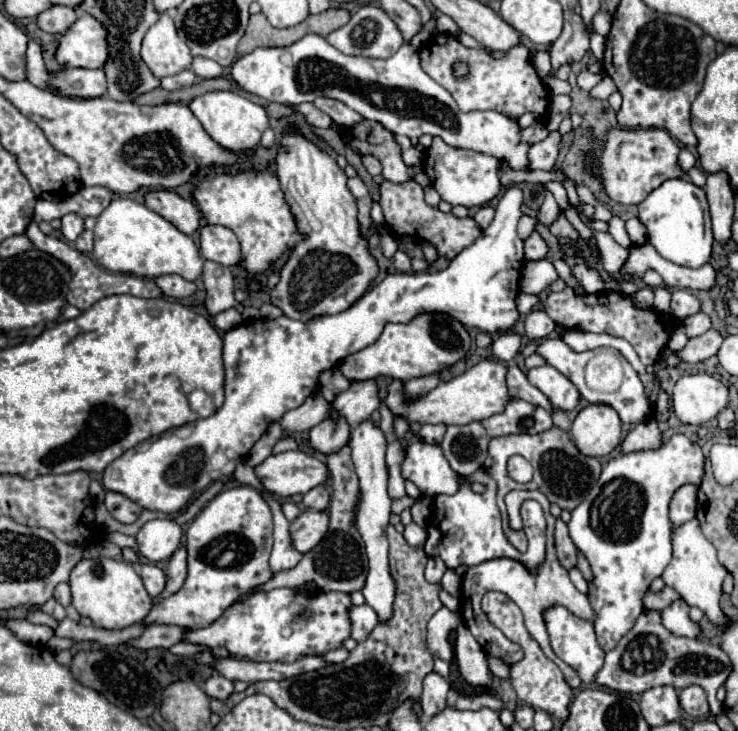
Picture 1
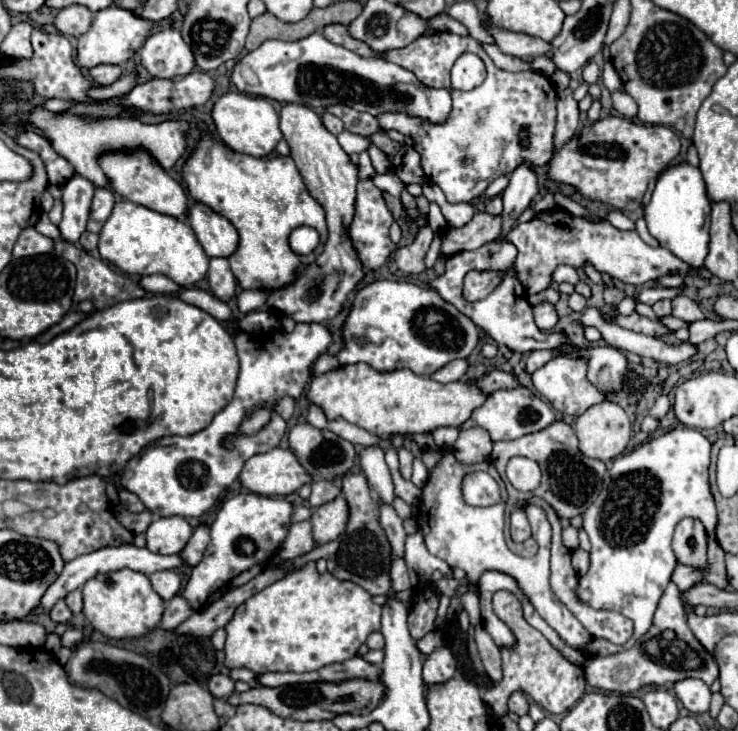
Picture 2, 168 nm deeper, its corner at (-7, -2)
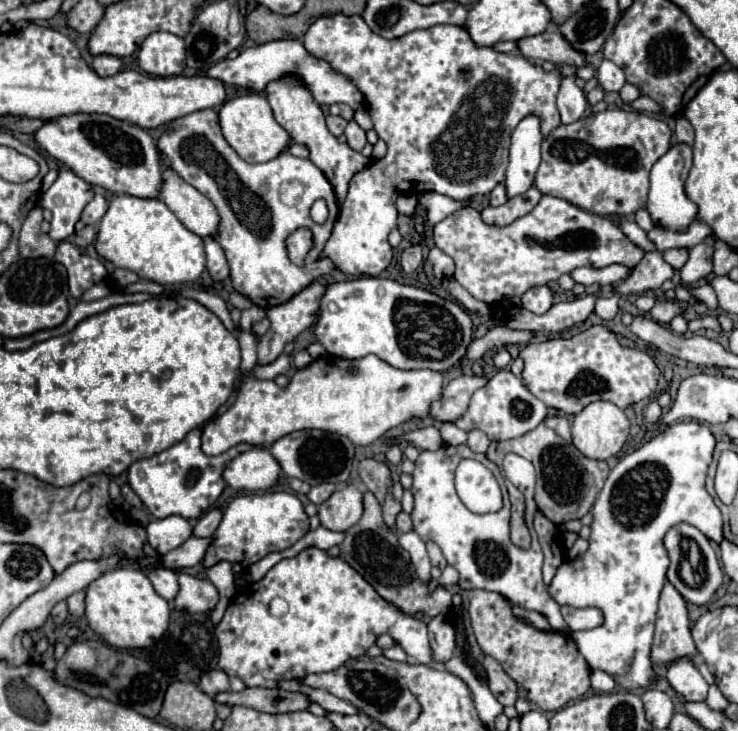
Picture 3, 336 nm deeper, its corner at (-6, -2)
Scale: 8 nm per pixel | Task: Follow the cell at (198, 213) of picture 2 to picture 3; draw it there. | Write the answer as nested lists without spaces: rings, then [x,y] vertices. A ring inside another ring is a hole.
[[[171,168],[163,172],[161,200],[193,234],[199,238],[217,238],[221,222],[217,208],[199,190],[183,182]]]

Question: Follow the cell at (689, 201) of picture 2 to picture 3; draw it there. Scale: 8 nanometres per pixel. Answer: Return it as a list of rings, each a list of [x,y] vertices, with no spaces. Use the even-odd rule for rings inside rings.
[[[675,144],[651,168],[651,188],[649,188],[647,210],[649,210],[651,220],[653,220],[655,226],[659,224],[665,230],[687,232],[687,228],[695,222],[697,206],[685,194],[685,180],[689,176],[691,166],[693,166],[693,152],[691,152],[691,148],[687,144]]]

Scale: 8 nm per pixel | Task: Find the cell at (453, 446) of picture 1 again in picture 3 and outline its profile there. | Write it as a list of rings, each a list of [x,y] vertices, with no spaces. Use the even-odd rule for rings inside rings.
[[[471,430],[469,438],[467,438],[467,446],[475,452],[487,452],[489,448],[489,438],[487,434],[483,434],[481,430]]]

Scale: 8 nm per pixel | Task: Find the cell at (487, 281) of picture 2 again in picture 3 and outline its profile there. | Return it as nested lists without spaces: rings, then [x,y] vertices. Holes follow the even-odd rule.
[[[543,196],[529,214],[503,228],[487,226],[477,210],[465,206],[435,224],[433,242],[455,260],[455,280],[483,302],[523,296],[529,288],[559,280],[561,274],[579,266],[605,268],[621,264],[633,270],[645,256],[609,218],[591,214],[555,196]]]

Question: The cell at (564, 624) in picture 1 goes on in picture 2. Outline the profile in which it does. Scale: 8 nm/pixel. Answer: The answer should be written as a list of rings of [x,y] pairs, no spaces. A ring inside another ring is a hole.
[[[444,452],[440,462],[434,468],[430,468],[428,480],[422,486],[422,500],[420,500],[420,512],[418,512],[418,528],[424,536],[426,548],[434,556],[438,556],[446,564],[450,564],[452,568],[462,568],[466,572],[466,578],[474,584],[478,584],[480,576],[488,570],[504,572],[504,574],[512,576],[518,582],[520,590],[528,596],[528,600],[532,602],[536,612],[552,628],[556,628],[556,632],[566,640],[566,644],[582,650],[592,640],[592,636],[574,618],[574,614],[552,594],[550,584],[548,584],[548,576],[550,576],[550,524],[546,520],[546,514],[538,506],[526,508],[526,514],[528,514],[530,524],[532,524],[532,538],[540,546],[538,554],[532,558],[522,558],[522,556],[512,554],[504,542],[506,504],[496,504],[496,506],[488,506],[488,508],[474,508],[474,506],[464,504],[464,500],[462,500],[462,478],[474,470],[484,470],[496,478],[496,468],[490,462],[480,462],[476,466],[460,466],[460,462],[456,462],[452,452]]]

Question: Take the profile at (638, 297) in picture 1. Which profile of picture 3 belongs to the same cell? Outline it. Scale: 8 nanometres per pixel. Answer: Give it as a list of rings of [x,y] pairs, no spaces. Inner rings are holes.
[[[715,234],[707,236],[701,244],[697,244],[695,248],[689,250],[689,260],[687,264],[681,268],[681,278],[683,284],[691,286],[697,284],[701,278],[705,278],[707,274],[713,272],[713,246],[719,238]]]

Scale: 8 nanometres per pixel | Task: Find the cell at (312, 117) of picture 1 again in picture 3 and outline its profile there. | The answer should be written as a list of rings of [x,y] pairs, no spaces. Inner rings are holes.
[[[327,116],[327,128],[333,136],[341,136],[343,130],[347,126],[347,120],[341,118],[341,116]]]

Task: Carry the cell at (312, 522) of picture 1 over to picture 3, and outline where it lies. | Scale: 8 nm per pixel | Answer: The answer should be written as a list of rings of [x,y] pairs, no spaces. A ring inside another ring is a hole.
[[[347,484],[345,488],[337,490],[327,502],[317,508],[321,526],[331,532],[345,532],[349,530],[363,514],[363,496],[353,486]]]

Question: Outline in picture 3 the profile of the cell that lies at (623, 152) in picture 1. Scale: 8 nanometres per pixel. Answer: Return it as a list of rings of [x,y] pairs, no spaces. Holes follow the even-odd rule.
[[[605,110],[591,114],[573,124],[561,124],[551,132],[541,146],[541,166],[535,176],[535,186],[541,194],[563,198],[587,212],[593,214],[635,214],[647,202],[649,192],[649,172],[653,164],[671,148],[671,128],[667,122],[657,120],[655,116],[637,114],[631,110]]]

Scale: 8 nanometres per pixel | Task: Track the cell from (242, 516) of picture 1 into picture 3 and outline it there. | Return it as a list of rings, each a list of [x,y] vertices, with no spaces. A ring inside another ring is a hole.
[[[259,492],[259,494],[241,494],[231,500],[223,512],[223,520],[211,538],[211,546],[205,552],[203,568],[227,560],[235,568],[245,572],[251,564],[265,558],[269,552],[279,552],[293,546],[309,530],[309,518],[303,510],[303,504],[295,494],[289,492]]]

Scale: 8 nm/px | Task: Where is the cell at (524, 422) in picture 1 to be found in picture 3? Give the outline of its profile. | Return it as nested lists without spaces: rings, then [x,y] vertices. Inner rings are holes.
[[[499,370],[487,382],[487,386],[479,388],[473,394],[467,412],[463,416],[459,416],[453,424],[465,432],[477,428],[477,430],[485,432],[491,440],[511,440],[511,438],[519,438],[519,436],[531,432],[545,418],[547,418],[547,406],[527,390],[523,380],[517,378],[513,372]]]

